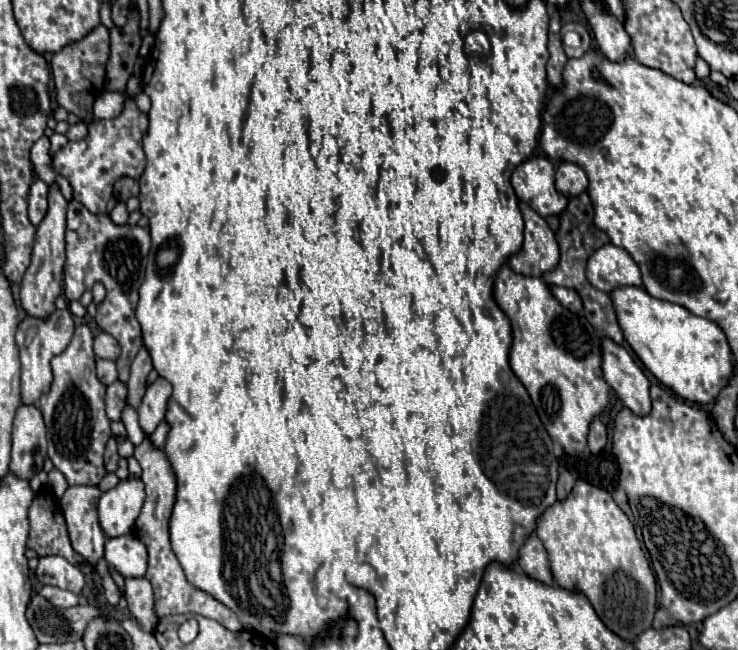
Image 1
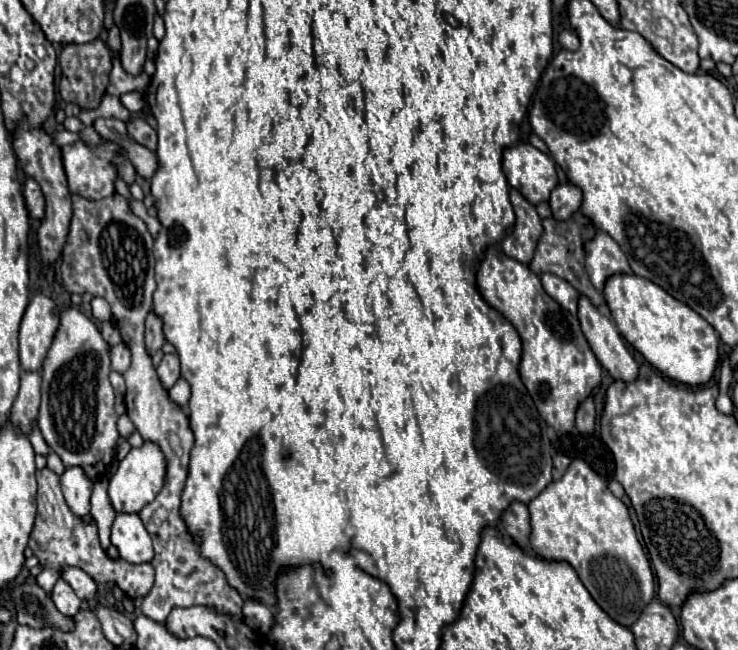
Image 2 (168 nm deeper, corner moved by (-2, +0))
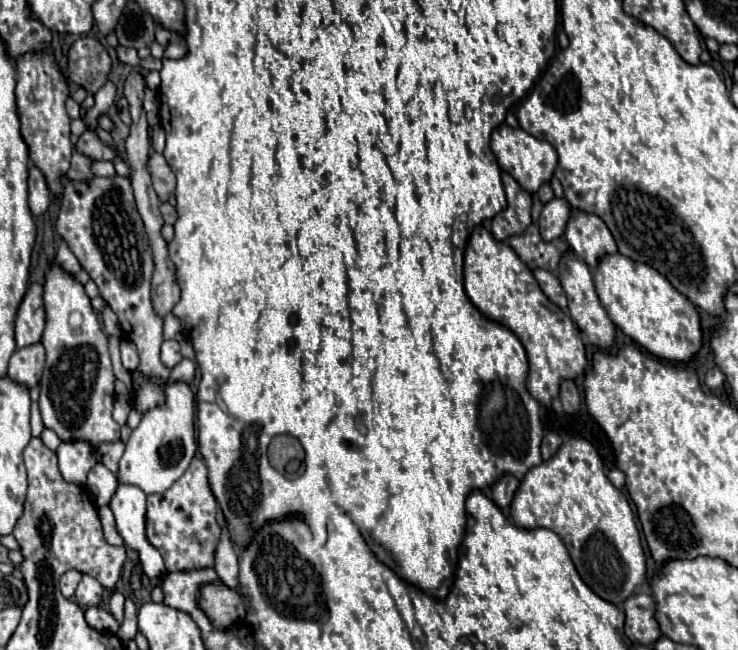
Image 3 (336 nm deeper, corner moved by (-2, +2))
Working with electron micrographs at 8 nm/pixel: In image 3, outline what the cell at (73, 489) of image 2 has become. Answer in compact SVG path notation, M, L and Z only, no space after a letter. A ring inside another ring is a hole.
M62 441L56 449L58 467L66 481L84 485L88 471L96 465L94 447L88 441Z

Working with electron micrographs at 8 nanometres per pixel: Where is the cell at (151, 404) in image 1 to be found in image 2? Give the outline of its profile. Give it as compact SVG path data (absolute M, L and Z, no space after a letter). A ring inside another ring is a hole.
M164 355L158 371L158 379L162 383L162 387L168 391L178 379L180 379L180 363L176 355Z

